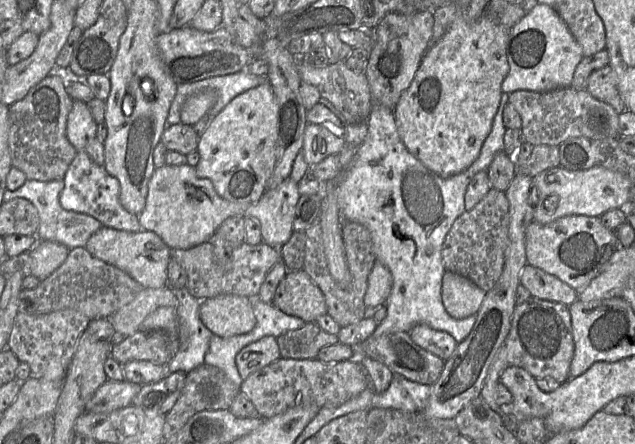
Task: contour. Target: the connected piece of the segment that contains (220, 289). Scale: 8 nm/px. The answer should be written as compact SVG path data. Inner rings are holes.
M204 242L189 249L171 249L171 258L177 261L187 273L185 288L198 300L206 300L219 295L237 295L247 298L258 298L261 285L272 267L282 261L279 248L265 242L257 245L243 243L233 250L225 265L219 265L214 258L214 247L211 242Z

